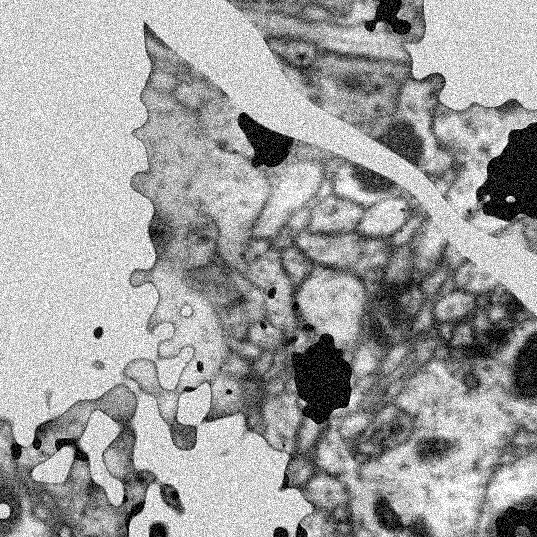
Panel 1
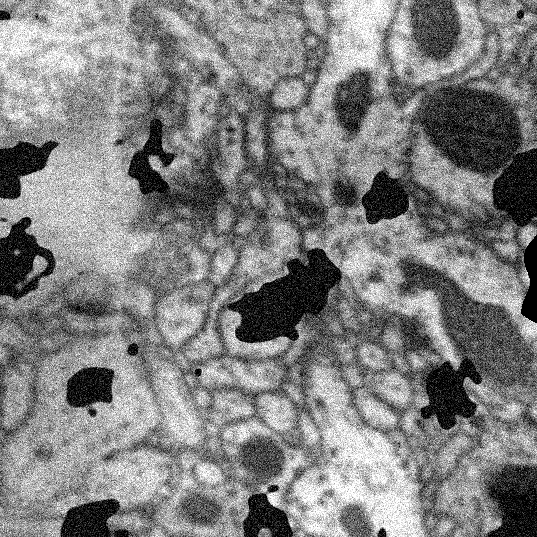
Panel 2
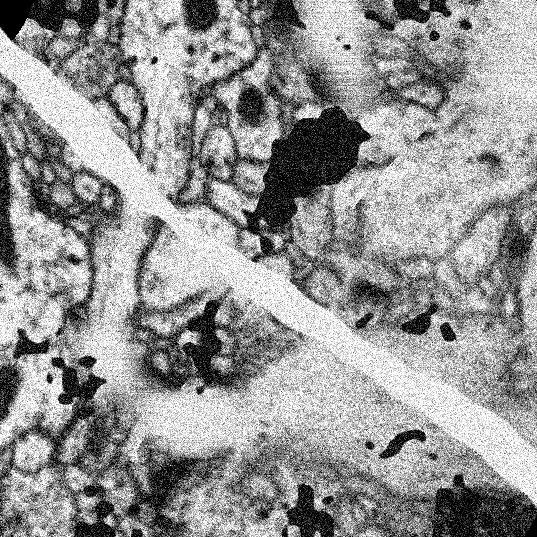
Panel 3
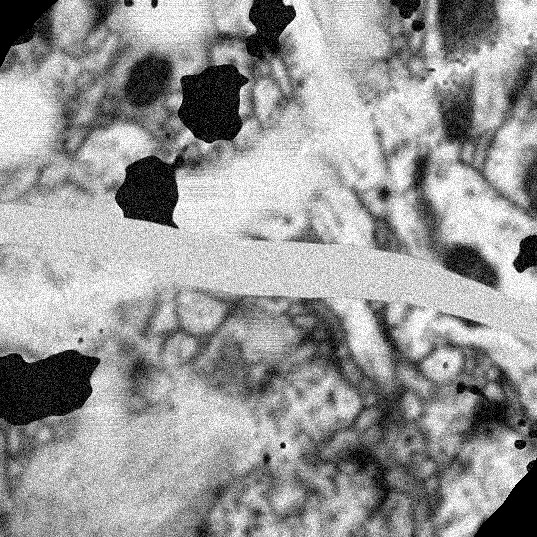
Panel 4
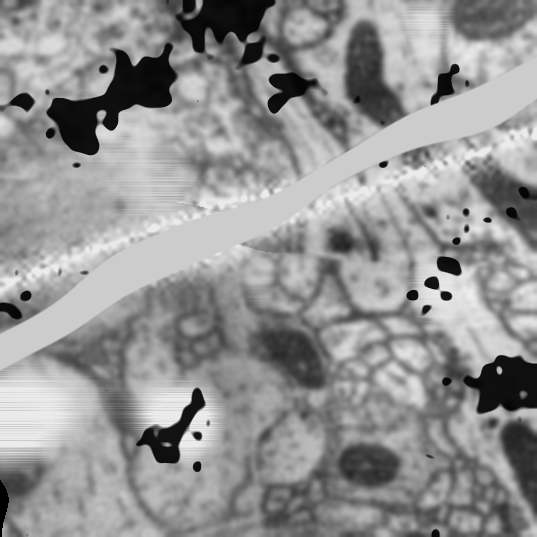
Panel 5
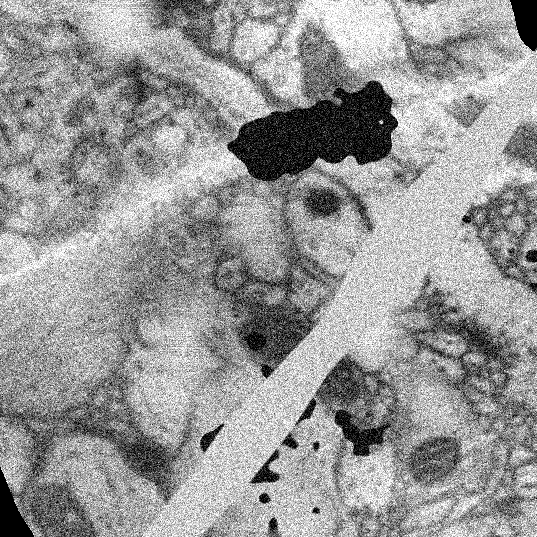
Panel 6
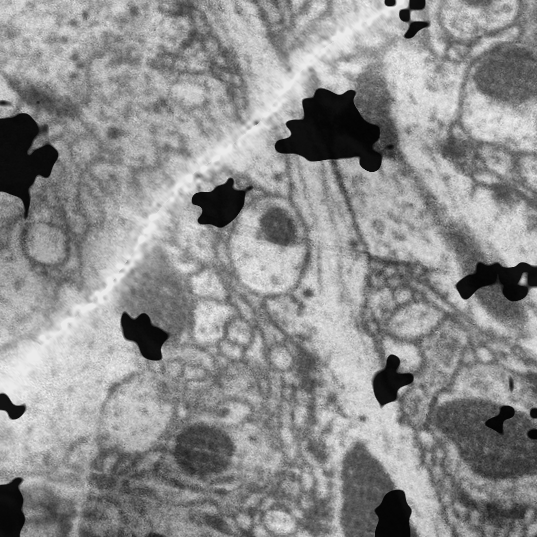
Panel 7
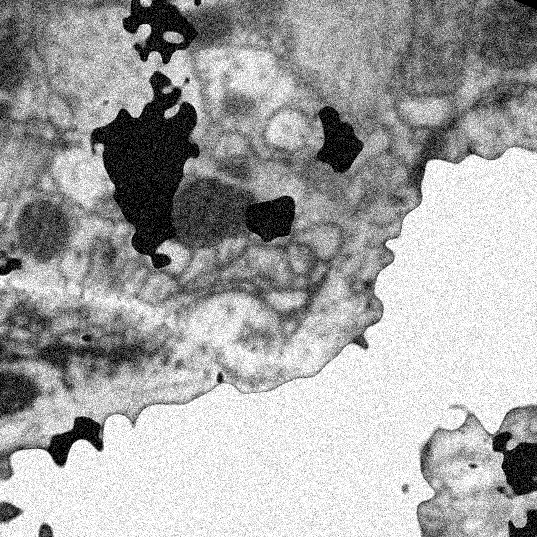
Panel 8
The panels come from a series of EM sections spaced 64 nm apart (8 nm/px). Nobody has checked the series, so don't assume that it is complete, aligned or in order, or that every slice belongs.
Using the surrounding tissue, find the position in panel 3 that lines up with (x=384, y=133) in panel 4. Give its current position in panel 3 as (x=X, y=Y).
(x=79, y=244)

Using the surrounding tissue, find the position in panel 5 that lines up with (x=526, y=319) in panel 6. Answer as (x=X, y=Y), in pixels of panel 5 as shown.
(x=492, y=351)

